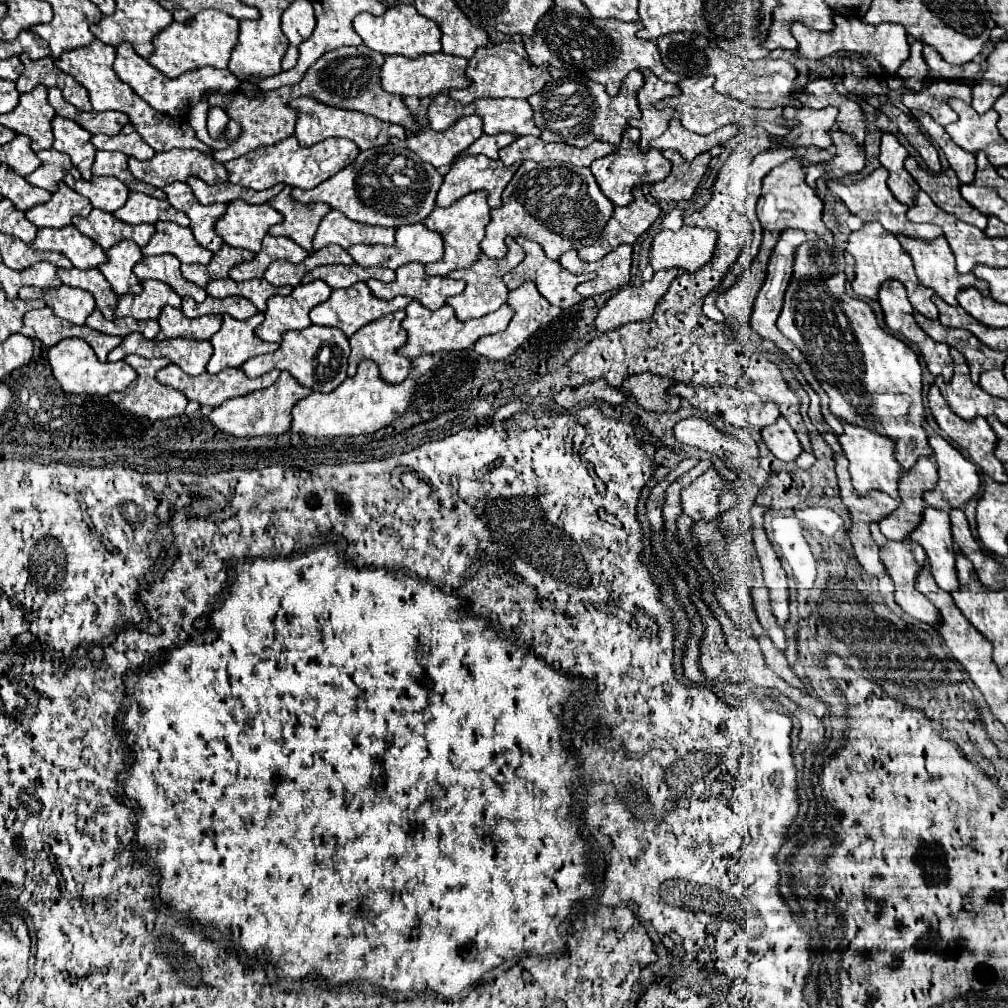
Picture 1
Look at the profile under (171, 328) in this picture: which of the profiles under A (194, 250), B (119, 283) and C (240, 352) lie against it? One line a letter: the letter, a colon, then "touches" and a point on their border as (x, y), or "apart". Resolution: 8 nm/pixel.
A: apart
B: apart
C: touches (219, 329)

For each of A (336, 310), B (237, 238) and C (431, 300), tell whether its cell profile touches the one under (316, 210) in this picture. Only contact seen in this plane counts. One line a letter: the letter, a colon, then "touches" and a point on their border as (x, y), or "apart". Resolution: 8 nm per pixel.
A: apart
B: touches (276, 223)
C: apart

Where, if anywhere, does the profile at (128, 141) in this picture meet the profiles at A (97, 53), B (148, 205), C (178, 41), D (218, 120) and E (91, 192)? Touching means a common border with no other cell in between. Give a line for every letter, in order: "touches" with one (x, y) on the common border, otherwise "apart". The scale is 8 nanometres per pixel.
A: touches (142, 137)
B: apart
C: apart
D: apart
E: apart

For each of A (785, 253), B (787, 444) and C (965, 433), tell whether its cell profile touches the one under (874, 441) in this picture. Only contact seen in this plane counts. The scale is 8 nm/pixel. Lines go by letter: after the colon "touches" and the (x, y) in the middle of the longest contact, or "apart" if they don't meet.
A: touches (843, 429)
B: apart
C: apart

